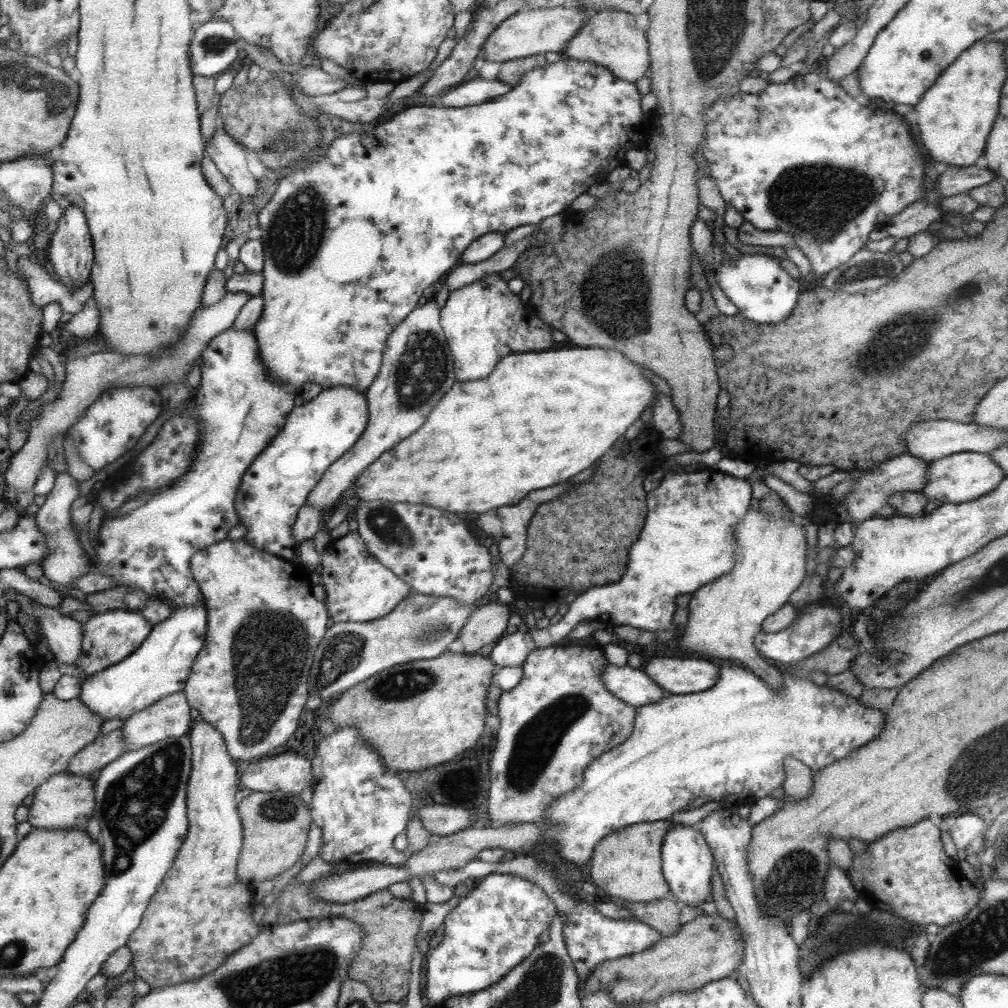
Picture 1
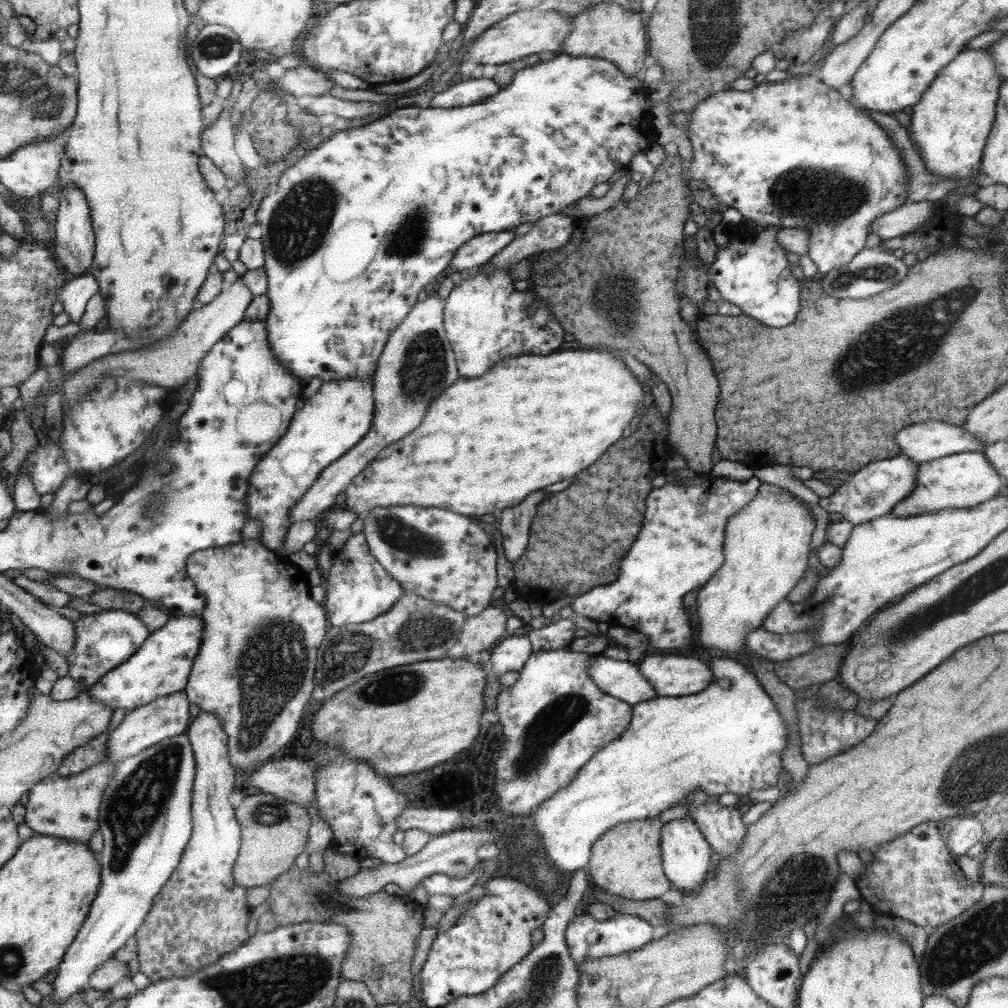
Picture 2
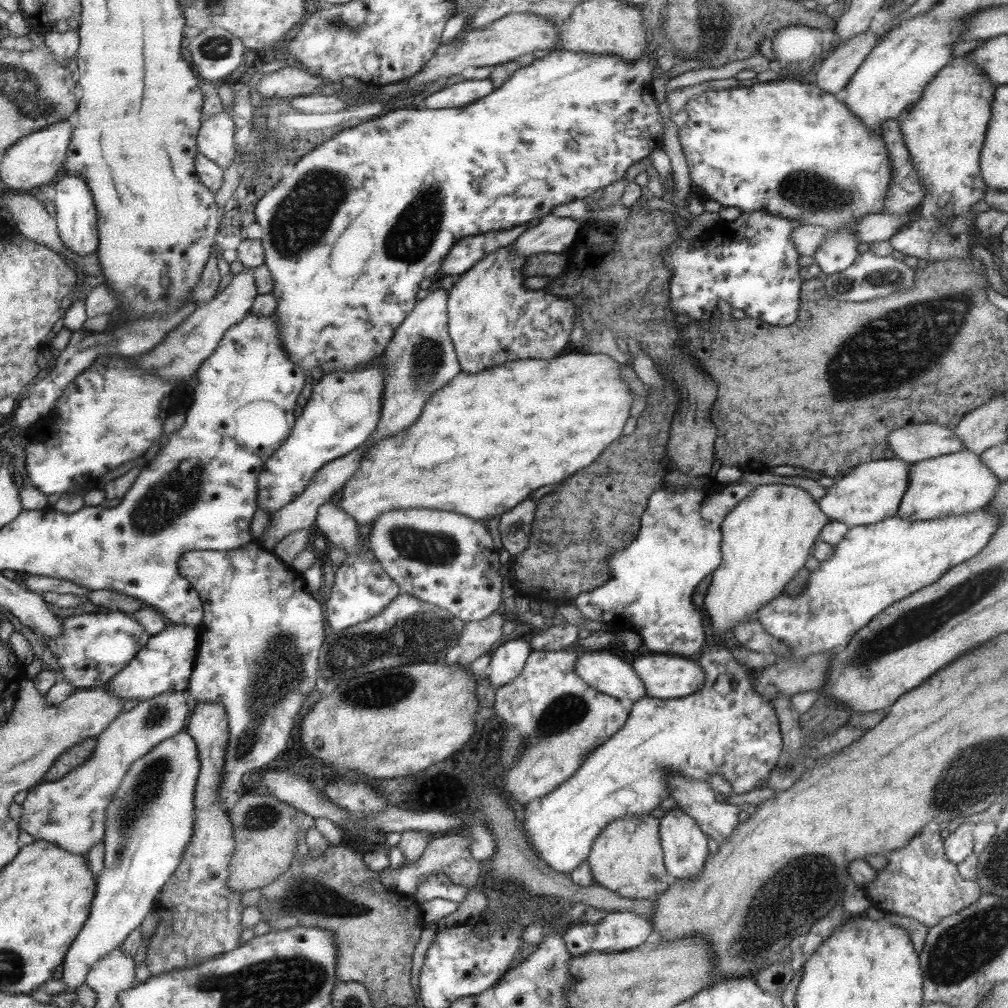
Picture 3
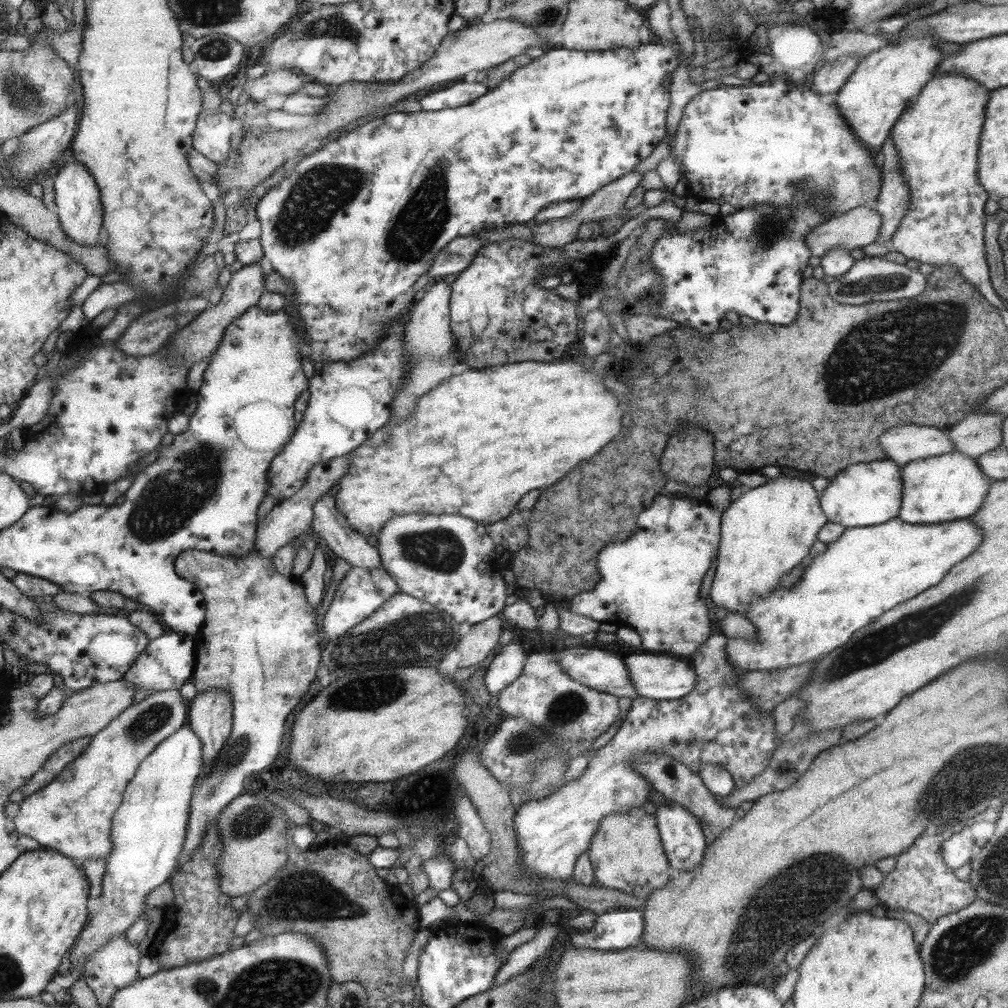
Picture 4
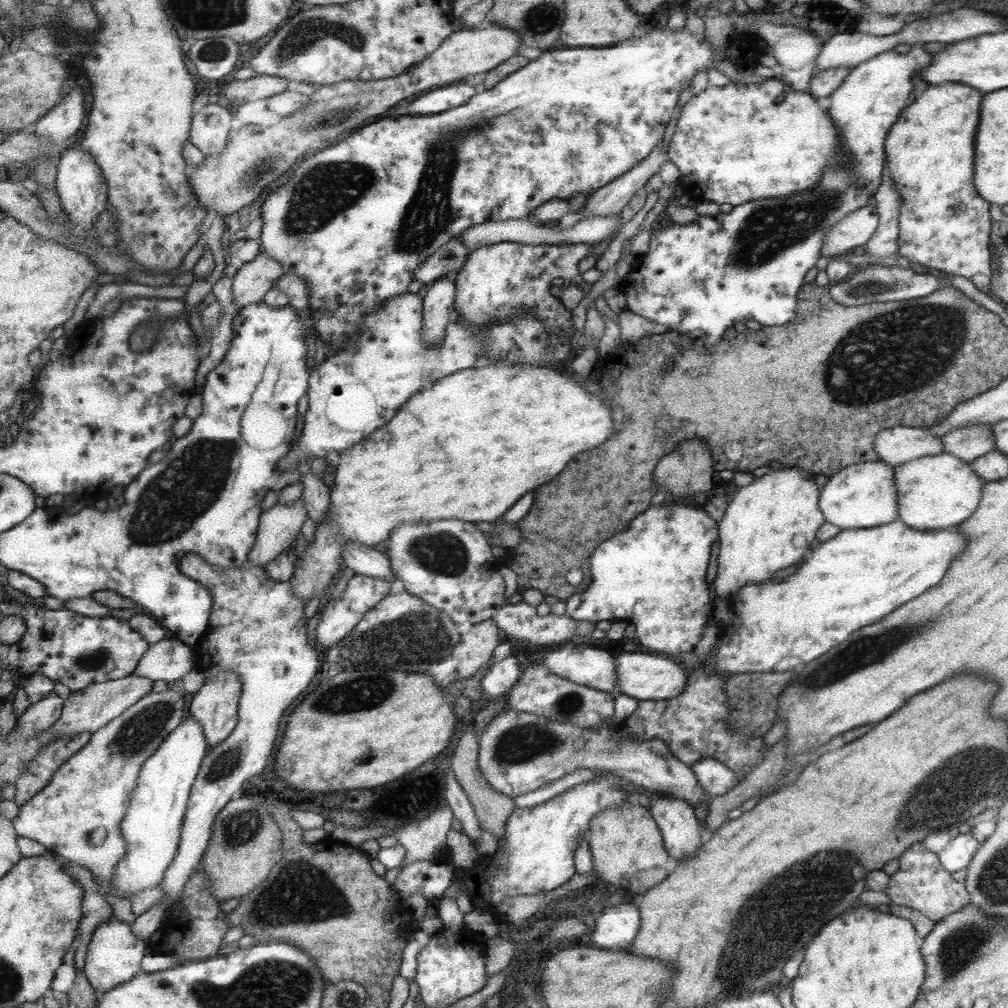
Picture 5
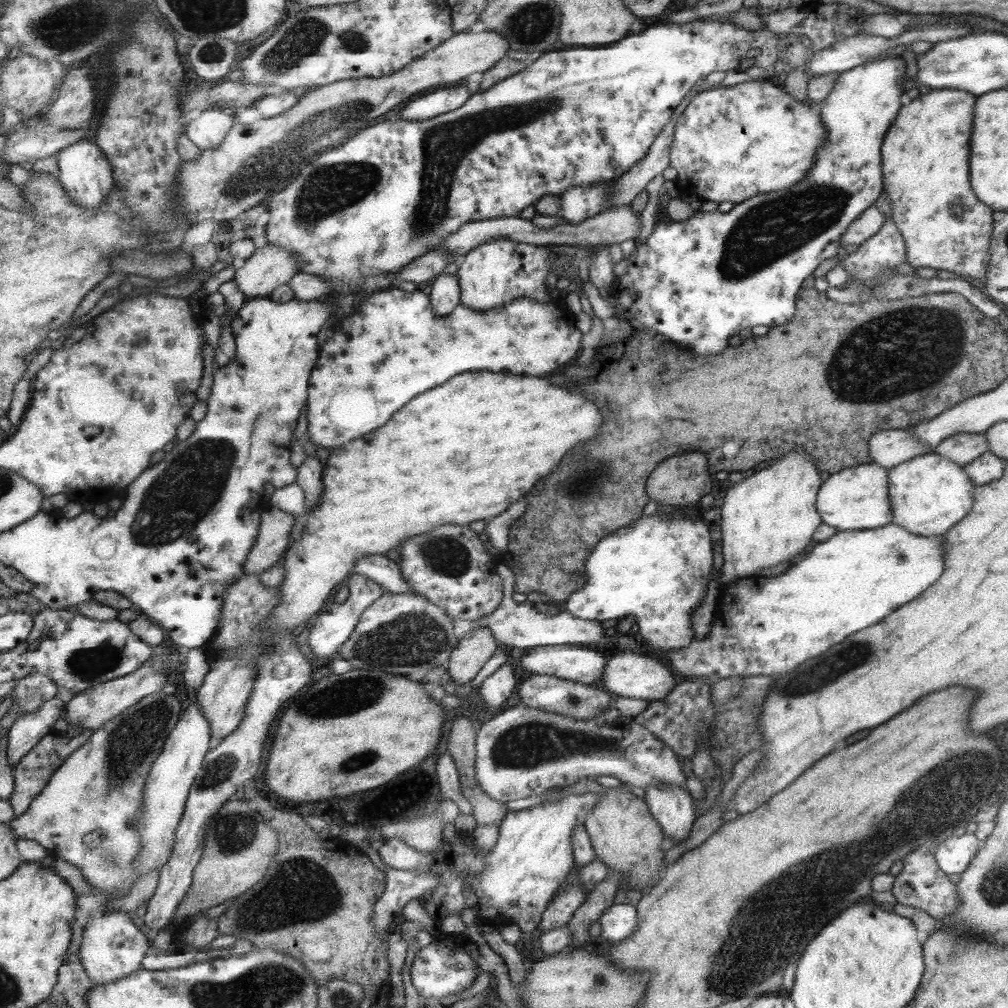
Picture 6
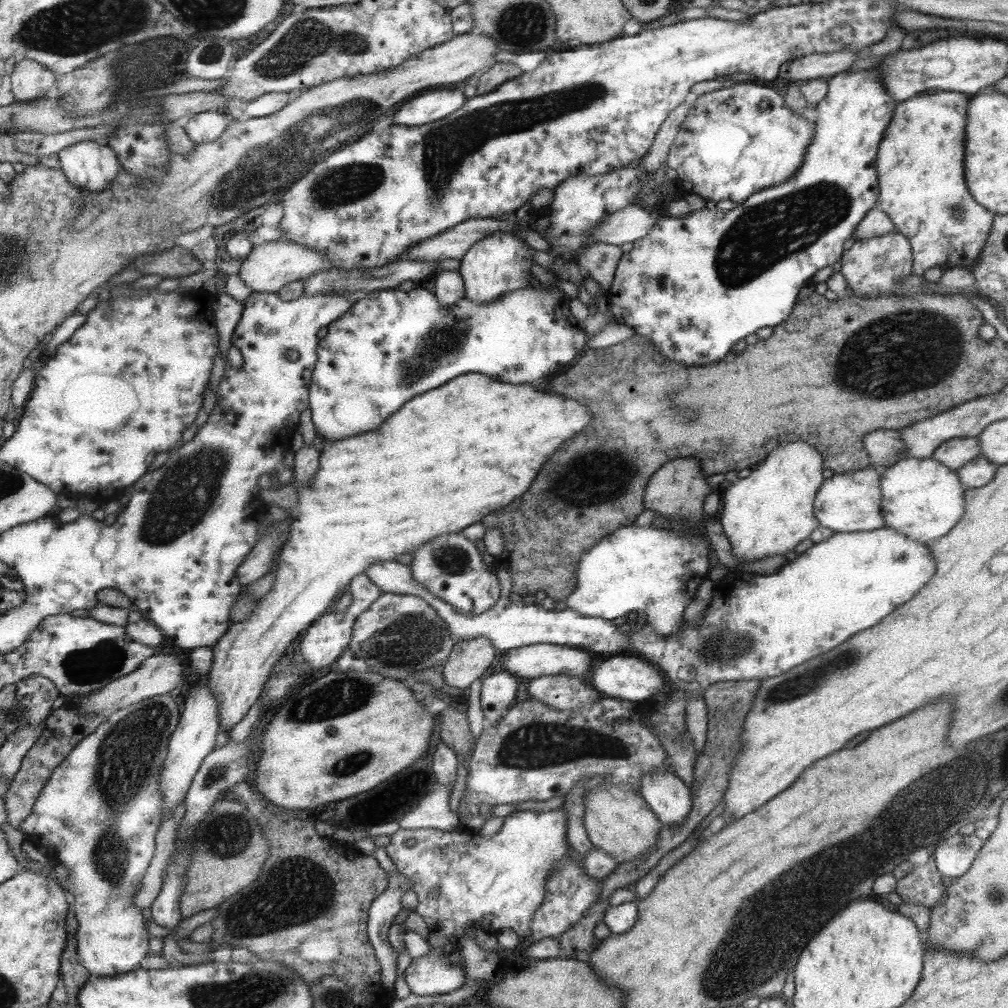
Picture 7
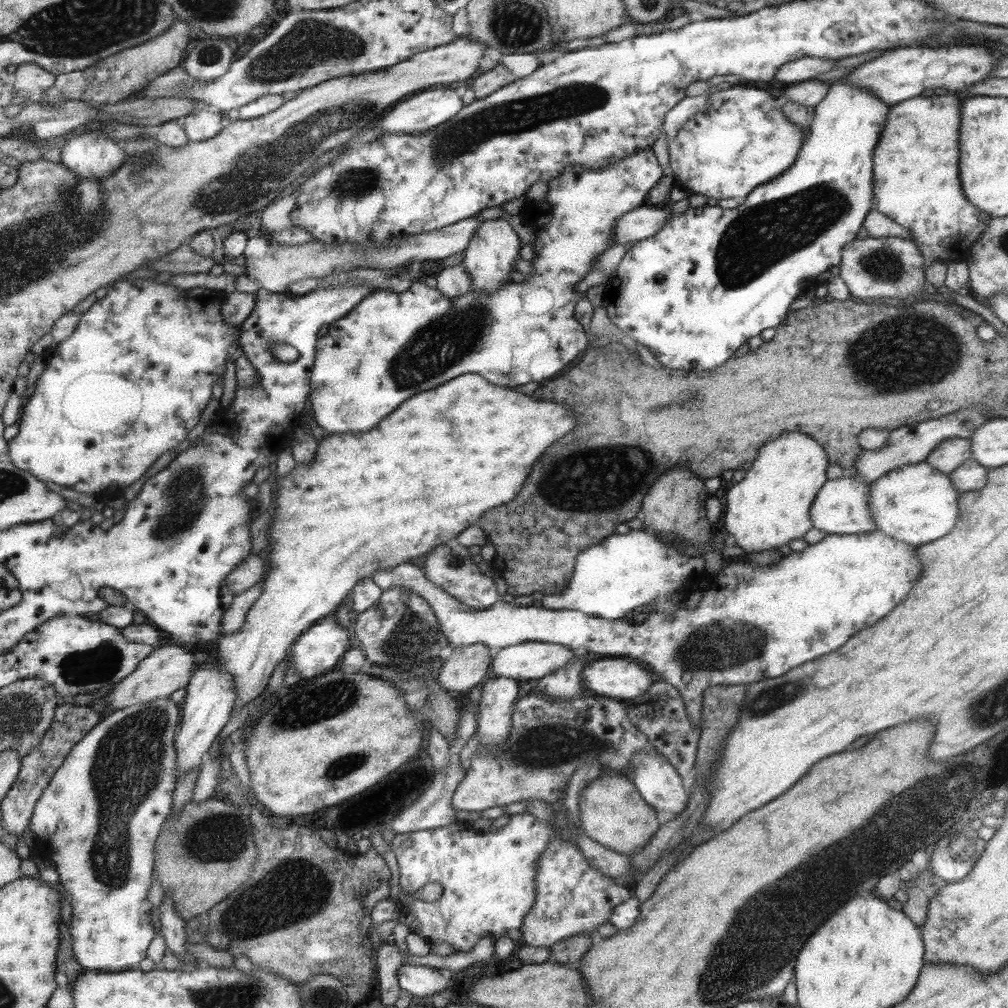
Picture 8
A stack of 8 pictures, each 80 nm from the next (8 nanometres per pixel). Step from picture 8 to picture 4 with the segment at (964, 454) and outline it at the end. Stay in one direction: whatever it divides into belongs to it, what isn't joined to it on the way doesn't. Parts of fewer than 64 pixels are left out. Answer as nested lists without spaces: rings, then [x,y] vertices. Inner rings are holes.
[[[973,412],[946,429],[946,433],[955,451],[977,459],[985,451],[1002,444],[1002,422],[1004,416],[1001,413]]]

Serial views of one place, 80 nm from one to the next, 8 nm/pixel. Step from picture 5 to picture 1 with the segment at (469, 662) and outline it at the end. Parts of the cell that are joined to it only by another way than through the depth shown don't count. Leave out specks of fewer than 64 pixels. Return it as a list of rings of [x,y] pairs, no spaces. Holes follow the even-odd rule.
[[[486,603],[473,608],[458,637],[462,652],[471,655],[484,644],[495,642],[506,634],[510,630],[507,619],[511,612],[511,607],[502,603]]]

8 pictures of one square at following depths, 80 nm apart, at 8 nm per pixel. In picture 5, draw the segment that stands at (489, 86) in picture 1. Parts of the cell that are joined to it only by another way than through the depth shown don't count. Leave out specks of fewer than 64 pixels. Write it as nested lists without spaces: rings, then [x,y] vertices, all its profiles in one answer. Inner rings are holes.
[[[455,84],[447,88],[439,88],[413,99],[413,104],[408,107],[409,116],[427,116],[431,114],[444,113],[446,108],[455,109],[464,105],[465,102],[477,92],[471,86]]]

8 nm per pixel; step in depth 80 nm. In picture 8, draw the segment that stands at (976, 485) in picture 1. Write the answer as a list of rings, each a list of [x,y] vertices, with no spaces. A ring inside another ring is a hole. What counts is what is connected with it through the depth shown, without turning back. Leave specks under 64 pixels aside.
[[[925,461],[899,466],[869,484],[869,510],[875,531],[918,547],[953,530],[959,518],[958,492],[948,476]]]

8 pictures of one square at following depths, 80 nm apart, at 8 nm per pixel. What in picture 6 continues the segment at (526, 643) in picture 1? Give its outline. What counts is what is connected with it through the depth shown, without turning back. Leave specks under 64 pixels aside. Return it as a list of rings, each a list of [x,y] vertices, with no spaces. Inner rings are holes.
[[[508,660],[481,682],[478,692],[485,704],[496,707],[507,700],[515,684],[517,680],[515,680],[513,663]]]

